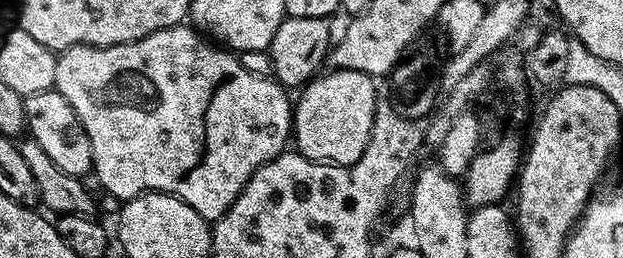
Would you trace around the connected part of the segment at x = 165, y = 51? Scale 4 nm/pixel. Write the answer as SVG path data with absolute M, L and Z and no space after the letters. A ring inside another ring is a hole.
M189 24L173 25L144 39L123 45L73 45L61 50L57 58L54 88L60 95L64 95L64 99L68 99L68 103L72 103L72 111L80 115L80 123L84 123L84 131L88 131L88 139L92 139L93 176L98 176L99 183L112 196L119 197L119 202L128 202L142 193L170 193L188 203L204 220L216 222L226 214L228 207L232 207L252 174L265 161L270 161L283 152L291 140L292 101L286 98L287 90L273 76L252 75L252 71L248 71L248 67L244 67L231 50L211 43Z

